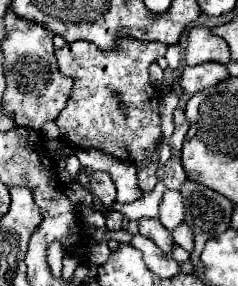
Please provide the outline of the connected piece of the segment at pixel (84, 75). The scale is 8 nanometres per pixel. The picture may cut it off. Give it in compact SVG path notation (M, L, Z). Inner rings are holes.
M126 36L116 40L116 48L108 50L108 52L92 46L90 42L72 42L72 44L66 44L62 50L56 50L56 60L58 60L60 72L64 72L64 76L70 76L74 80L70 100L68 100L66 108L54 120L56 126L60 128L60 138L68 146L72 144L74 148L96 148L118 160L126 160L126 162L134 162L134 164L142 164L144 160L150 158L150 162L138 170L138 186L142 192L150 192L158 180L156 178L158 142L162 138L162 128L160 128L160 116L154 106L154 100L160 100L160 90L150 84L148 66L152 62L156 62L160 56L164 56L164 52L166 52L166 44L142 42L142 40L134 40L134 38L126 38ZM116 104L124 104L128 108L126 120L122 120L122 116L116 114Z

